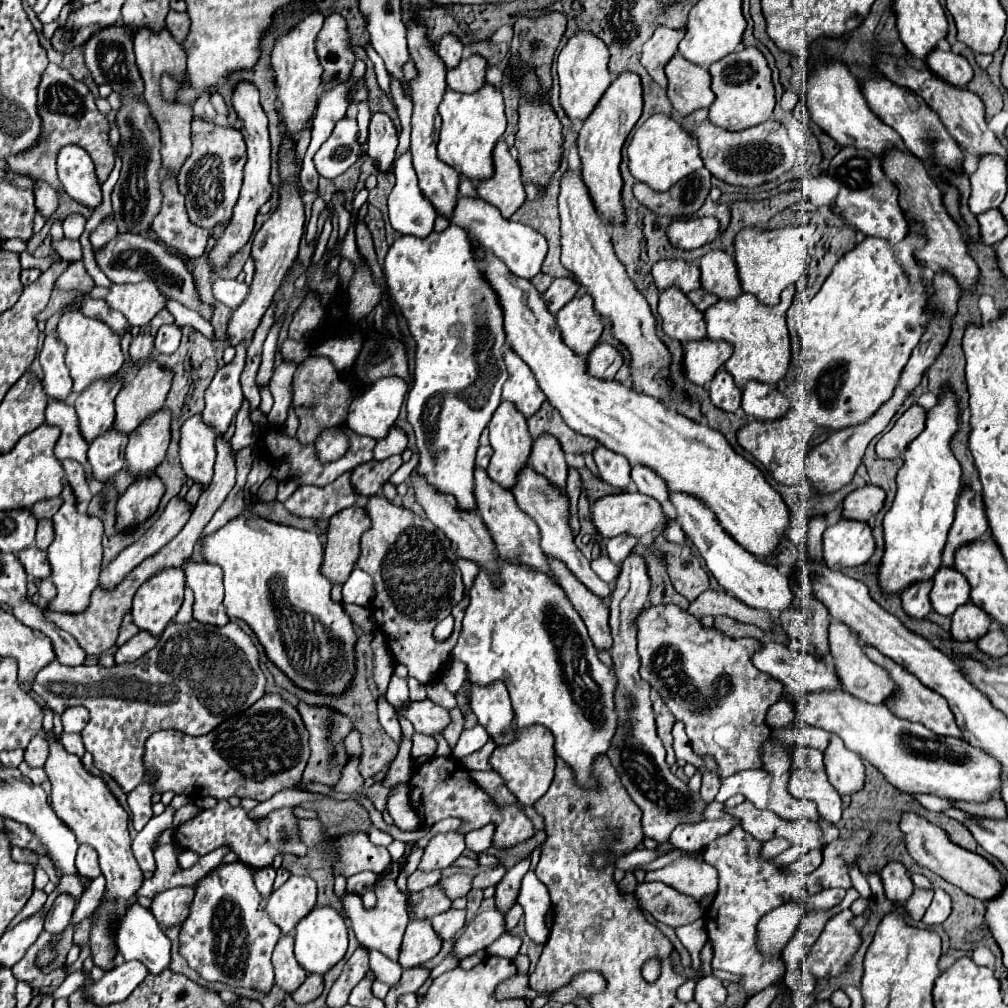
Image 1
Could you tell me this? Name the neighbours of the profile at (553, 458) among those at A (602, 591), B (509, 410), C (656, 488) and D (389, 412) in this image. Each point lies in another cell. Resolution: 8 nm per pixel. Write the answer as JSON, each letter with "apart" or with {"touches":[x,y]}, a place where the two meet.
{"A":{"touches":[545,478]},"B":{"touches":[530,452]},"C":"apart","D":"apart"}

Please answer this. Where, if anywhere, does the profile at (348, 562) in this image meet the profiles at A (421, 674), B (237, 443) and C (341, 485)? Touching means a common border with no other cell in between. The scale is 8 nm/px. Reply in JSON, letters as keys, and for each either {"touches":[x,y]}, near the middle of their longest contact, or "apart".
{"A":{"touches":[363,533]},"B":"apart","C":{"touches":[344,508]}}

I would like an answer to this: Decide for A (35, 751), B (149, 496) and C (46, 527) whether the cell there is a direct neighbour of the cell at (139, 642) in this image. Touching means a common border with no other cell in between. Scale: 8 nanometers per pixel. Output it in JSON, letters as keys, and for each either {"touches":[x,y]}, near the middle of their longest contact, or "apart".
{"A":"apart","B":"apart","C":"apart"}

